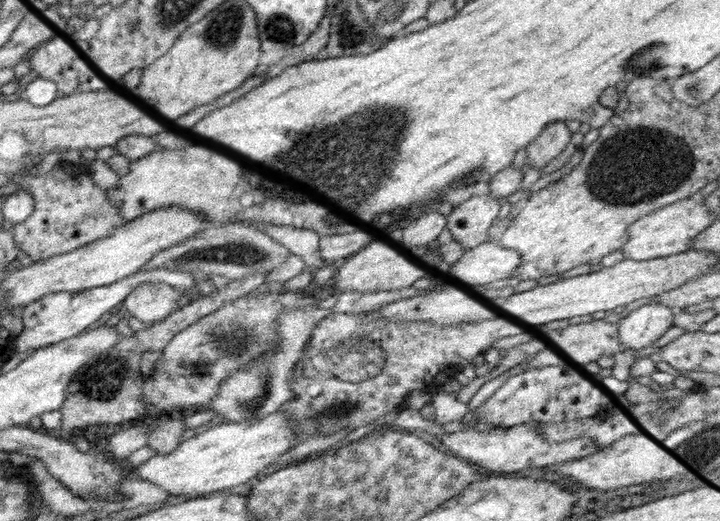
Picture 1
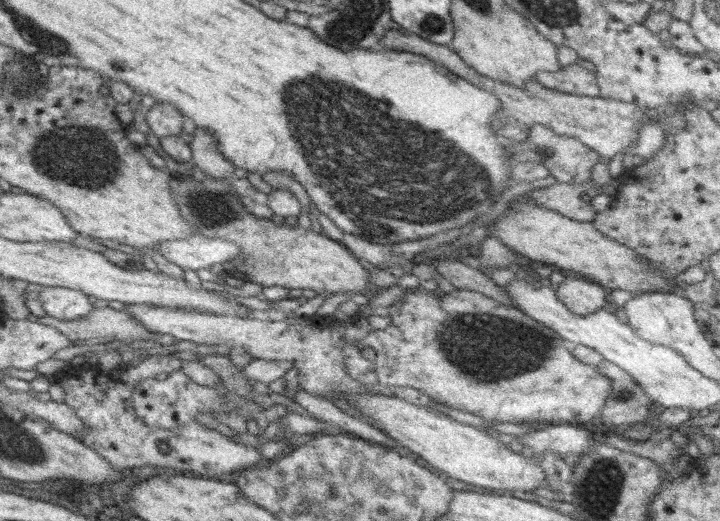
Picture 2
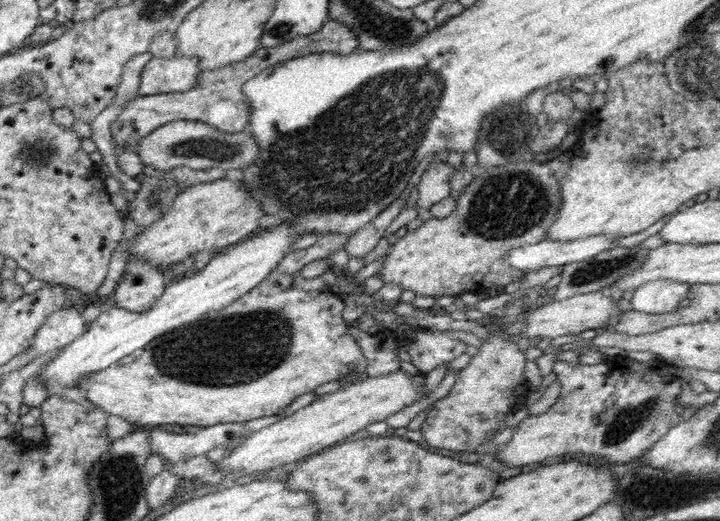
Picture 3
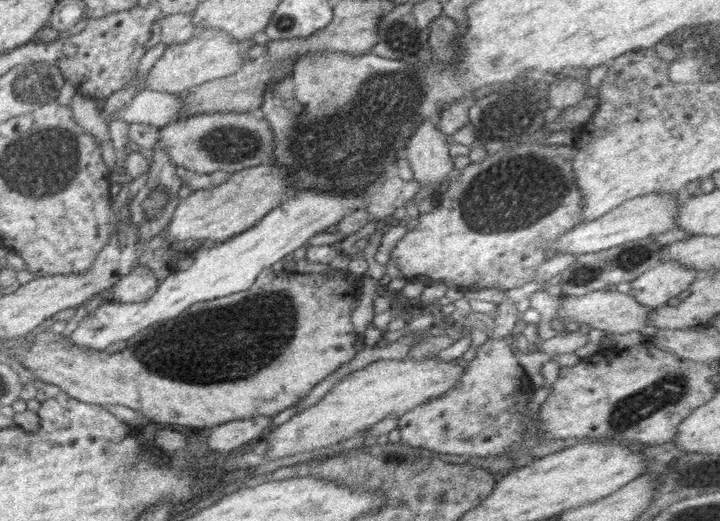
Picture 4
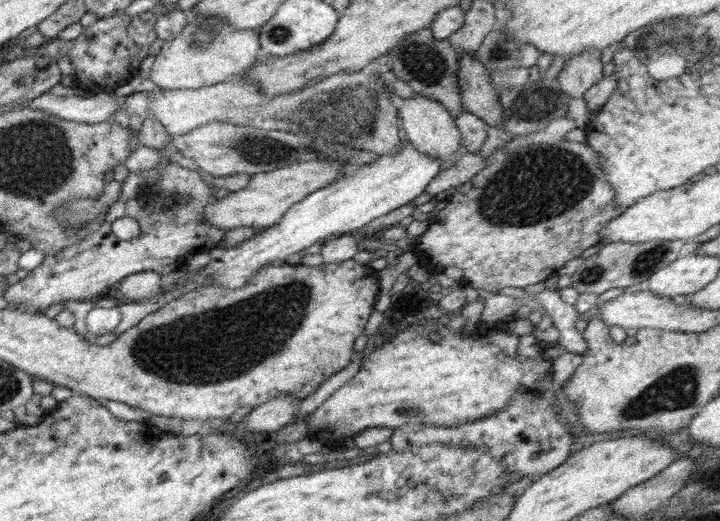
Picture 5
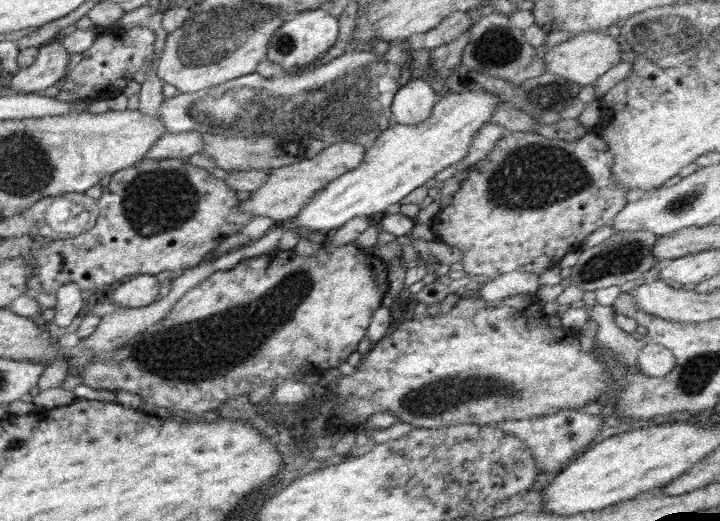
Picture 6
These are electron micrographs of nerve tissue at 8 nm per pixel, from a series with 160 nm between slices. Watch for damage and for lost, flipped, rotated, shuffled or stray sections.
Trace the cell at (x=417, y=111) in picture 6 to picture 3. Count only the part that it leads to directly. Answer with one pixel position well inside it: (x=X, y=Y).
(x=435, y=186)

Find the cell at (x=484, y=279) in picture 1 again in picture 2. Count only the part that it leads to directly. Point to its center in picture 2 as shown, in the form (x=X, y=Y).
(x=197, y=252)

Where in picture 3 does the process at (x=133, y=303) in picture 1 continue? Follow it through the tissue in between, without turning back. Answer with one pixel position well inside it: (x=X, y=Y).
(x=141, y=287)

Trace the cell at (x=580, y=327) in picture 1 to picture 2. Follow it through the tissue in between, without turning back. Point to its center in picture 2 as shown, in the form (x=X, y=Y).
(x=105, y=323)

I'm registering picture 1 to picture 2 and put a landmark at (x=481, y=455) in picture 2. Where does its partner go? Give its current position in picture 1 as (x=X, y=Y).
(x=242, y=448)

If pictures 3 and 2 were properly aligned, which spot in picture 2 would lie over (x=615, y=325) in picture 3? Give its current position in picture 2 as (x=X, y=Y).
(x=106, y=322)

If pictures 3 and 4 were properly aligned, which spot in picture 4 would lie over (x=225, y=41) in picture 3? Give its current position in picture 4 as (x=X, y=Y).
(x=233, y=30)

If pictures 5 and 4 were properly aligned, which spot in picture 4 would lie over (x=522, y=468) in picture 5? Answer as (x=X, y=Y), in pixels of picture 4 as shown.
(x=518, y=458)

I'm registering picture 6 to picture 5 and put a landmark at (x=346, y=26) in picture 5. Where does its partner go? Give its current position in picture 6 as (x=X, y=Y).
(x=347, y=28)

